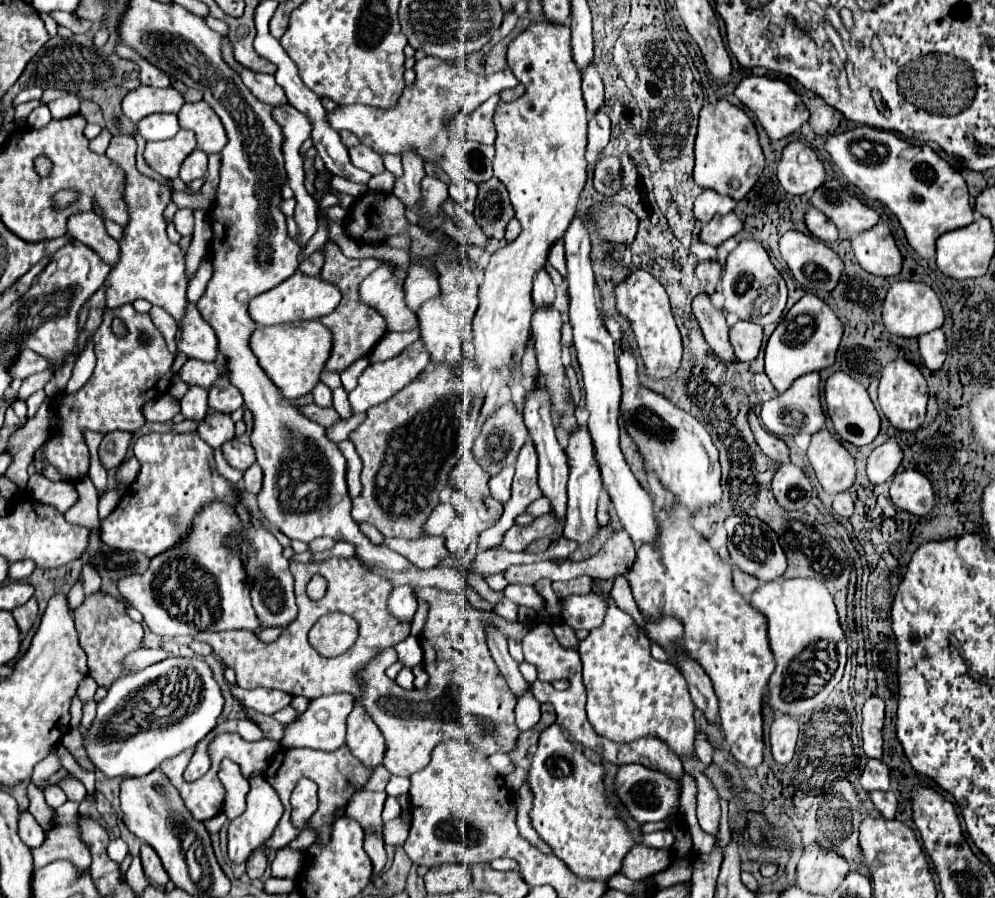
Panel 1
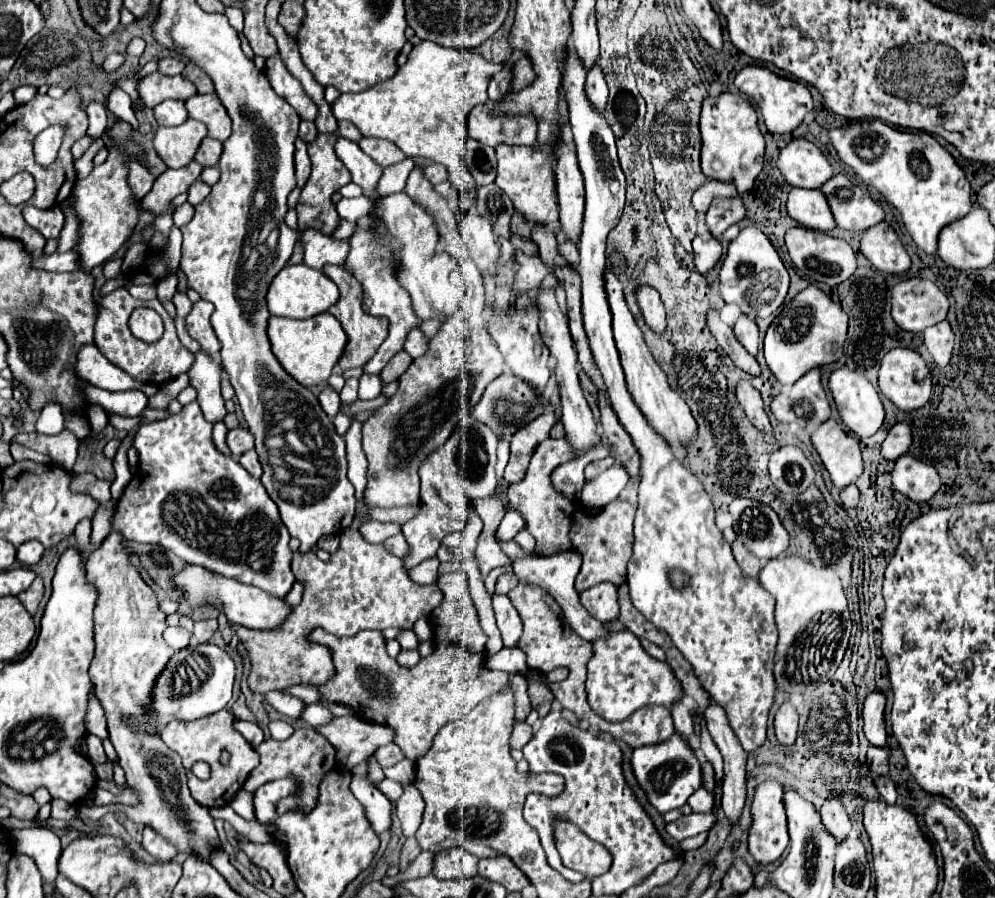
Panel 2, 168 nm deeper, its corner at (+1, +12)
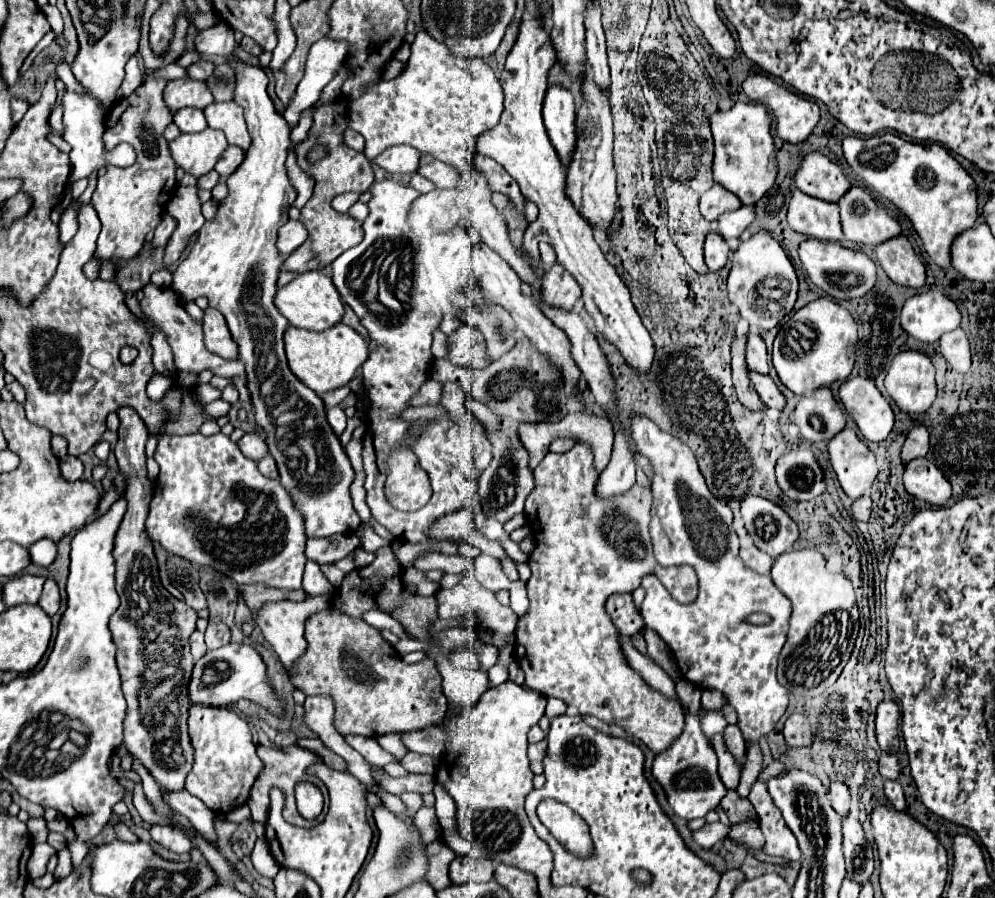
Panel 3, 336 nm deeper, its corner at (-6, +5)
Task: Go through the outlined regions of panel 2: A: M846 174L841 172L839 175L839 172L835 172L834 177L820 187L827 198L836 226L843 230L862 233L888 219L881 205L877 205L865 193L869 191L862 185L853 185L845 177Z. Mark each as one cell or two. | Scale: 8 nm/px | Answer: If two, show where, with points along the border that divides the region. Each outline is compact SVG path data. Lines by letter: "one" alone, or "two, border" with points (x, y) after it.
A: one

